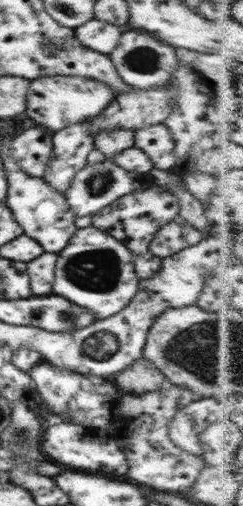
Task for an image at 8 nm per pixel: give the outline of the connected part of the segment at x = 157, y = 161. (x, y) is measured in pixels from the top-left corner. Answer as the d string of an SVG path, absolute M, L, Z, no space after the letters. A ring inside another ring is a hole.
M164 123L138 129L134 133L134 142L136 148L150 157L153 168L168 171L177 162L175 138Z

